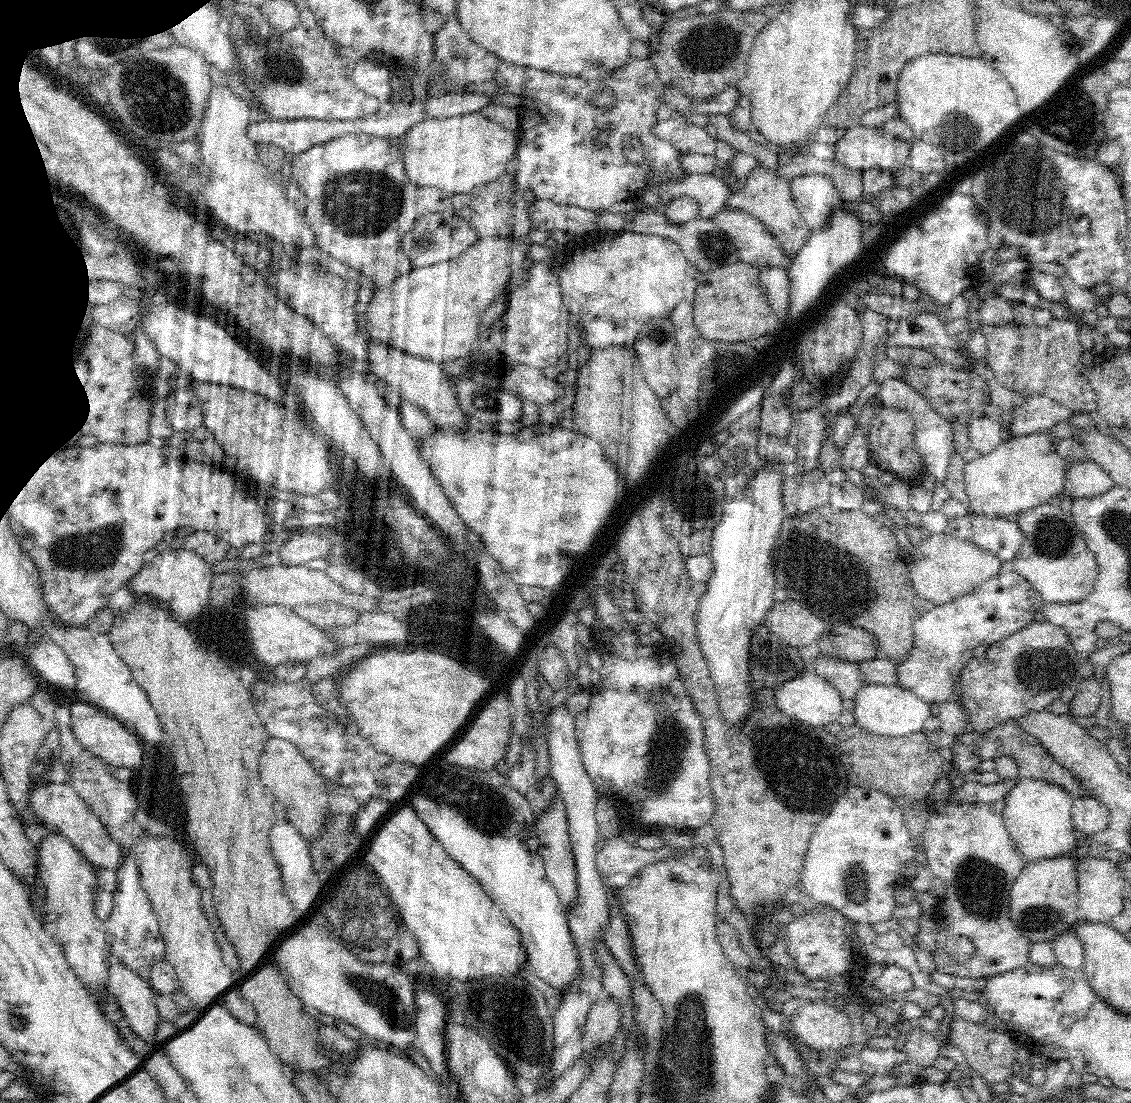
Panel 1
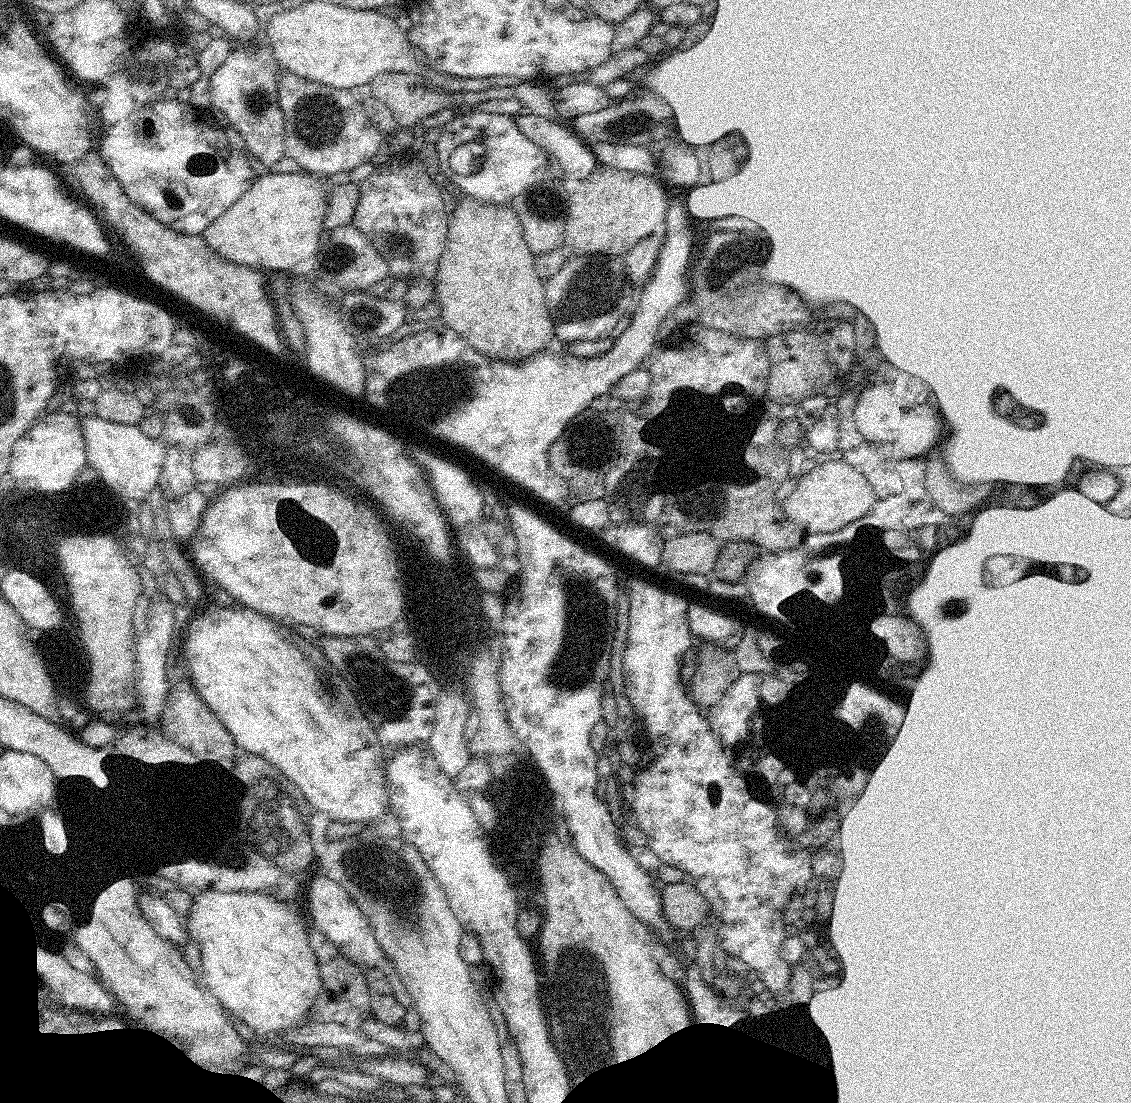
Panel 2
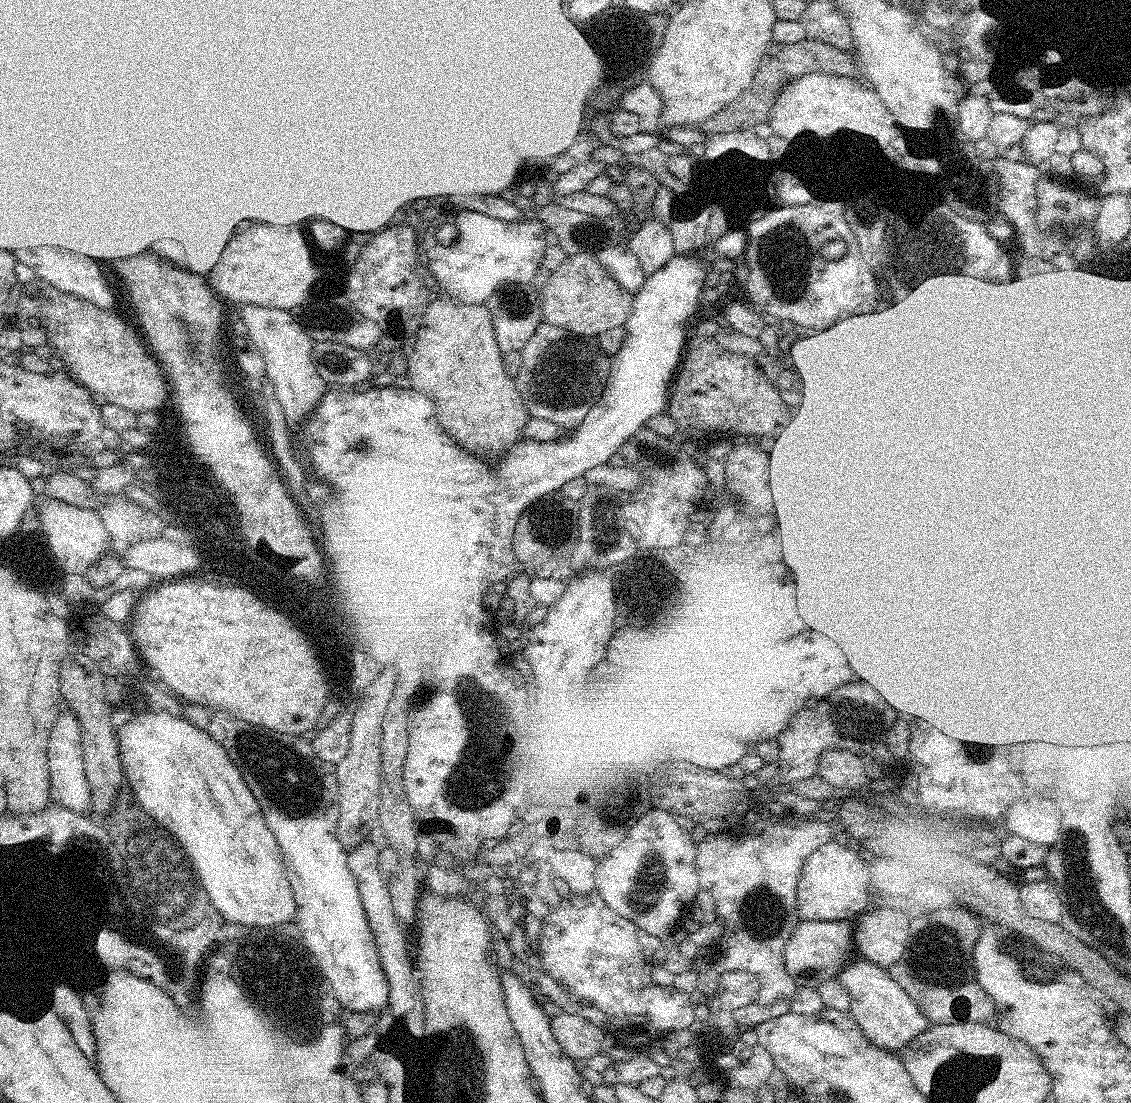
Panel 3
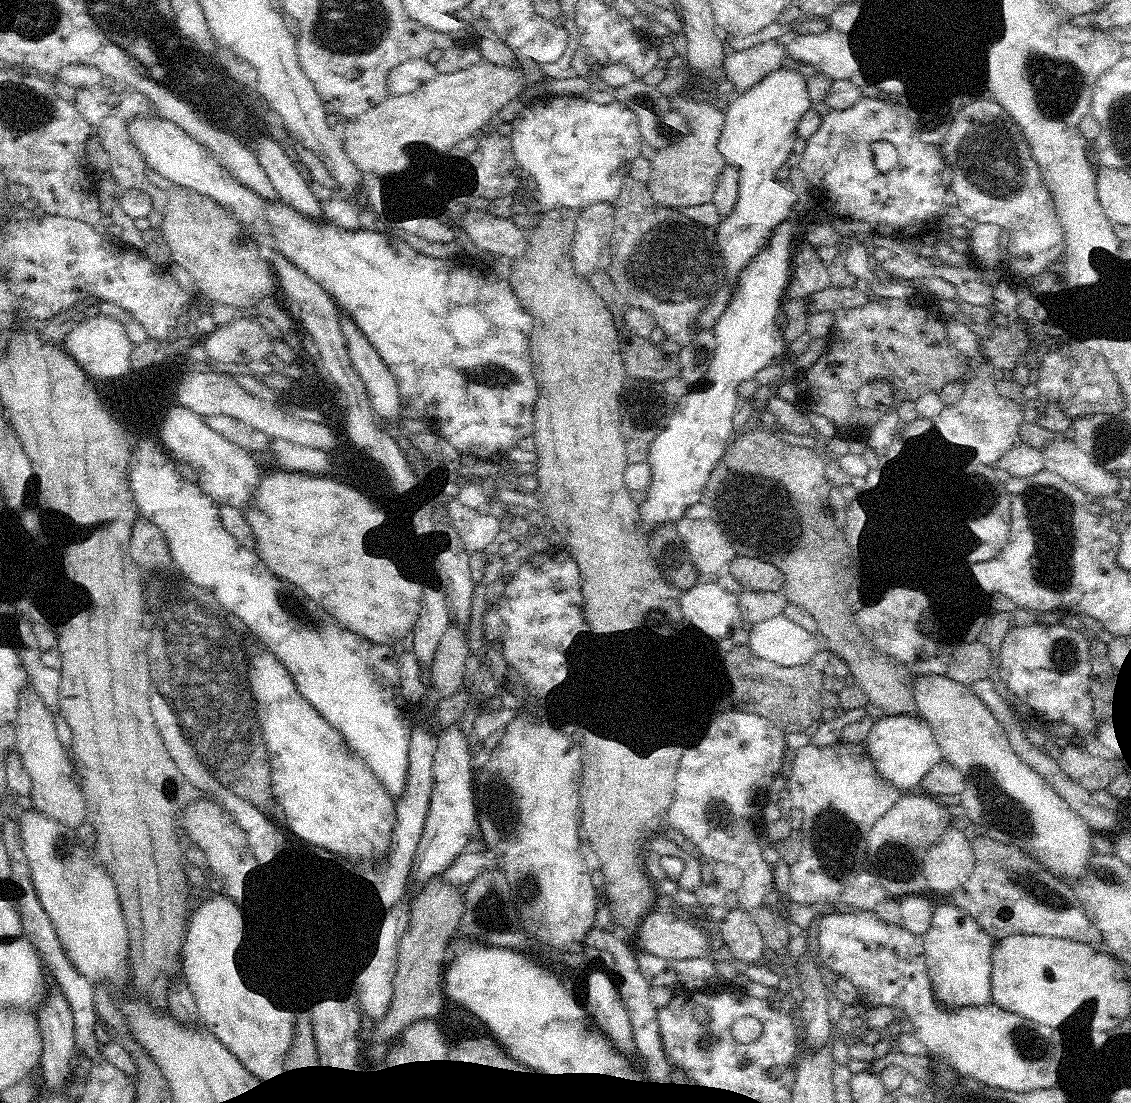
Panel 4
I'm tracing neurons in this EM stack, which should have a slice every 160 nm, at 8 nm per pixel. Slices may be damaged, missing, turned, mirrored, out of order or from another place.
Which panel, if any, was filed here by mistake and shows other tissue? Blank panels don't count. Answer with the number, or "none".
none

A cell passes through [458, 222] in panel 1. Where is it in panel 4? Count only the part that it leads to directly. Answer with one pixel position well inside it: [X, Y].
[407, 77]

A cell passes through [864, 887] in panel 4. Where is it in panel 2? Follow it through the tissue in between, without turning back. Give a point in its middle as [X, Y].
[854, 719]

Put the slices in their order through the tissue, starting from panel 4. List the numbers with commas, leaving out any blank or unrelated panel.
4, 1, 3, 2

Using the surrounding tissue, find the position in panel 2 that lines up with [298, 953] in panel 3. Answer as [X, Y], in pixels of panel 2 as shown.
[411, 867]

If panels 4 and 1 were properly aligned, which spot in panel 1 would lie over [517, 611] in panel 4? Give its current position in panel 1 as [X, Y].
[618, 727]

